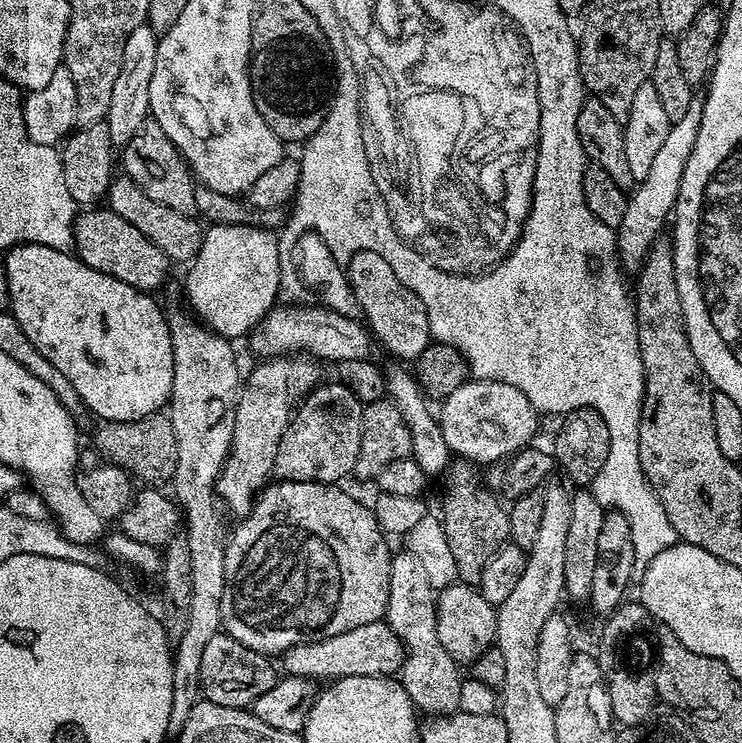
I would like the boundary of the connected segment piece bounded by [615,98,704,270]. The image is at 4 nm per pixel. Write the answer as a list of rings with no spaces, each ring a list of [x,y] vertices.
[[[693,98],[690,110],[686,110],[682,118],[669,123],[666,138],[658,150],[658,155],[654,157],[653,165],[650,166],[650,174],[646,174],[646,178],[639,181],[629,195],[626,218],[622,218],[620,227],[615,229],[616,251],[625,269],[638,270],[642,267],[654,242],[661,239],[663,232],[660,231],[663,230],[664,223],[667,220],[669,223],[670,217],[675,213],[678,186],[682,186],[682,170],[686,170],[686,162],[690,162],[690,150],[694,150],[694,142],[698,138],[703,109],[703,99]]]

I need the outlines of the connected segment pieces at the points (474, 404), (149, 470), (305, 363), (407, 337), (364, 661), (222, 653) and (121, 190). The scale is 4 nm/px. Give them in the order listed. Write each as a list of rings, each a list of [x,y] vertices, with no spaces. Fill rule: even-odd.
[[[469,378],[454,390],[454,394],[444,399],[439,408],[438,423],[442,438],[446,438],[446,446],[459,459],[470,460],[477,466],[503,461],[535,441],[532,439],[536,436],[537,410],[522,390],[514,386]]]
[[[167,414],[154,416],[143,416],[130,422],[114,422],[109,420],[99,425],[101,428],[96,432],[96,448],[104,455],[109,456],[109,461],[118,462],[119,467],[131,474],[140,482],[160,482],[156,480],[173,479],[176,470],[176,459],[178,458],[178,442],[174,438],[174,426],[172,419]]]
[[[307,354],[268,358],[257,364],[260,365],[249,376],[247,373],[243,381],[240,400],[236,403],[232,450],[218,481],[218,495],[227,511],[232,511],[236,518],[250,514],[256,497],[269,483],[278,458],[278,442],[282,442],[282,434],[286,434],[292,413],[298,401],[321,379],[321,365]]]
[[[374,250],[355,252],[352,259],[347,261],[346,268],[350,273],[352,293],[356,296],[359,311],[362,316],[364,312],[363,319],[379,347],[381,344],[390,355],[400,360],[415,362],[432,340],[428,311],[422,298],[418,298],[414,290],[406,290],[406,286],[398,282],[398,274],[390,270],[390,262],[386,262],[382,254],[374,254]]]
[[[375,620],[366,626],[354,626],[354,630],[346,630],[346,634],[334,634],[334,638],[322,638],[318,642],[287,648],[279,657],[278,664],[285,676],[335,682],[347,676],[391,677],[399,673],[404,658],[404,644],[398,634],[394,634],[384,620]]]
[[[221,630],[210,638],[206,650],[202,650],[202,674],[200,675],[200,691],[203,699],[214,702],[223,708],[247,709],[255,700],[262,698],[270,686],[278,679],[278,668],[272,664],[267,655],[255,652],[238,642],[233,636]]]
[[[120,174],[113,179],[112,185],[108,187],[106,204],[114,214],[118,214],[118,218],[126,218],[130,226],[142,230],[142,234],[146,234],[146,238],[150,238],[150,242],[158,246],[158,250],[162,250],[162,254],[168,257],[169,261],[191,262],[199,254],[205,234],[205,229],[200,228],[199,219],[196,216],[178,214],[178,210],[162,206],[162,202],[154,202],[154,198],[145,194],[142,186],[134,183],[129,176]]]

